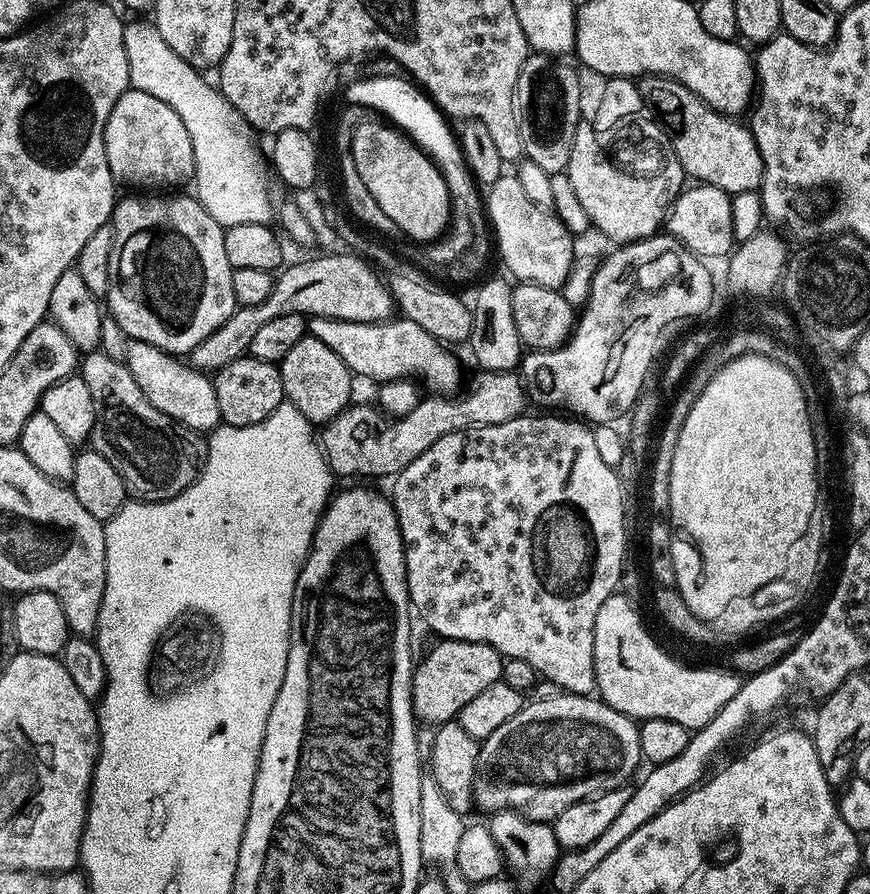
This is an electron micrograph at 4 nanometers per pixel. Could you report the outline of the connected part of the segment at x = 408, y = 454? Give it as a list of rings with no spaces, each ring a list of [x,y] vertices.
[[[516,372],[475,373],[472,381],[459,394],[451,396],[425,395],[410,410],[410,414],[389,419],[388,424],[380,424],[382,416],[371,403],[353,402],[342,410],[329,424],[323,425],[318,443],[328,463],[333,477],[340,476],[388,476],[394,478],[418,454],[423,454],[451,432],[461,432],[467,428],[498,426],[498,422],[510,422],[525,411],[526,393],[524,381]]]

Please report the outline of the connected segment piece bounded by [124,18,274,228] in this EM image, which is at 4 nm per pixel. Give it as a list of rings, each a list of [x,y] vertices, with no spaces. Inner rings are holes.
[[[139,18],[132,24],[126,24],[124,45],[126,46],[126,62],[130,66],[129,85],[142,90],[142,94],[154,94],[154,98],[166,102],[166,106],[170,106],[170,110],[174,110],[174,114],[182,118],[182,126],[186,126],[190,134],[196,167],[194,195],[206,210],[206,214],[210,214],[210,218],[214,218],[214,222],[218,222],[224,228],[242,226],[246,222],[271,225],[274,220],[274,204],[272,208],[272,196],[268,193],[268,180],[264,177],[260,156],[256,153],[251,138],[248,137],[249,129],[240,111],[221,94],[215,83],[207,84],[200,77],[203,75],[197,69],[189,66],[182,58],[178,58],[178,54],[174,54],[174,50],[166,46],[166,38],[162,38],[155,23],[148,21],[147,24],[144,18]]]

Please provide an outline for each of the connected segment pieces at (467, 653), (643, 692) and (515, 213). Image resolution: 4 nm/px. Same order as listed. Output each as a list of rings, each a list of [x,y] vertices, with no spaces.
[[[443,638],[435,642],[437,644],[429,650],[428,657],[415,665],[412,674],[412,712],[417,721],[428,726],[455,721],[466,702],[482,694],[486,686],[501,683],[500,675],[505,662],[505,657],[494,650],[494,646],[486,646],[482,642]]]
[[[613,594],[602,602],[594,618],[595,691],[599,699],[637,722],[670,718],[670,722],[678,722],[689,730],[706,726],[706,722],[710,722],[710,718],[714,718],[714,714],[738,694],[741,677],[724,666],[691,668],[675,660],[648,633],[636,607],[624,595]]]
[[[502,174],[494,183],[487,185],[486,216],[494,229],[495,247],[496,244],[500,247],[500,256],[504,259],[505,266],[517,276],[515,278],[517,281],[563,289],[572,264],[575,263],[578,255],[578,249],[572,245],[574,233],[557,218],[555,212],[534,206],[534,202],[530,202],[530,198],[526,198],[526,194],[522,190],[522,182],[518,182],[516,175]]]

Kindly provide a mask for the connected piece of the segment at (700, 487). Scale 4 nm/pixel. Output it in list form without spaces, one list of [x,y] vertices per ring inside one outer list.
[[[740,354],[732,361],[725,363],[714,375],[711,376],[702,394],[694,402],[690,414],[686,414],[686,422],[678,434],[678,444],[674,449],[674,460],[670,467],[669,504],[666,512],[672,515],[670,524],[684,540],[689,540],[696,548],[673,547],[672,558],[676,583],[674,587],[680,592],[686,605],[698,618],[704,616],[716,616],[732,596],[744,596],[744,592],[752,592],[756,585],[764,583],[764,580],[772,579],[780,572],[781,564],[784,564],[785,552],[788,545],[792,544],[796,536],[800,535],[805,521],[812,510],[813,492],[820,488],[816,469],[816,447],[814,446],[814,434],[810,426],[810,414],[808,403],[804,397],[802,386],[786,366],[774,362],[765,356]]]

